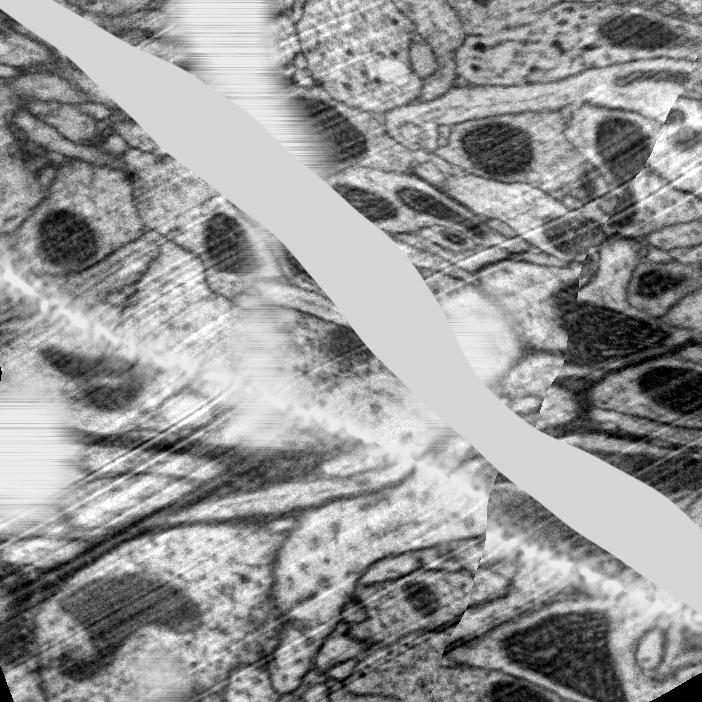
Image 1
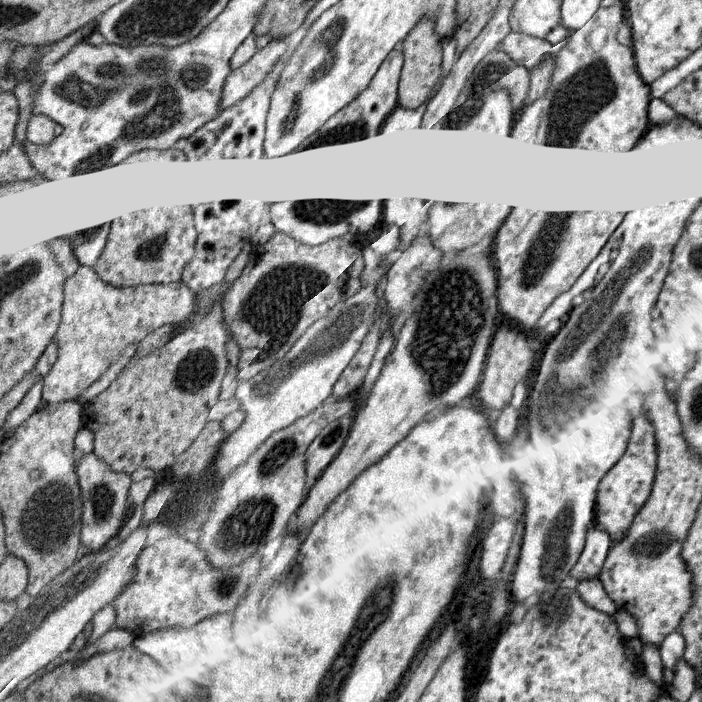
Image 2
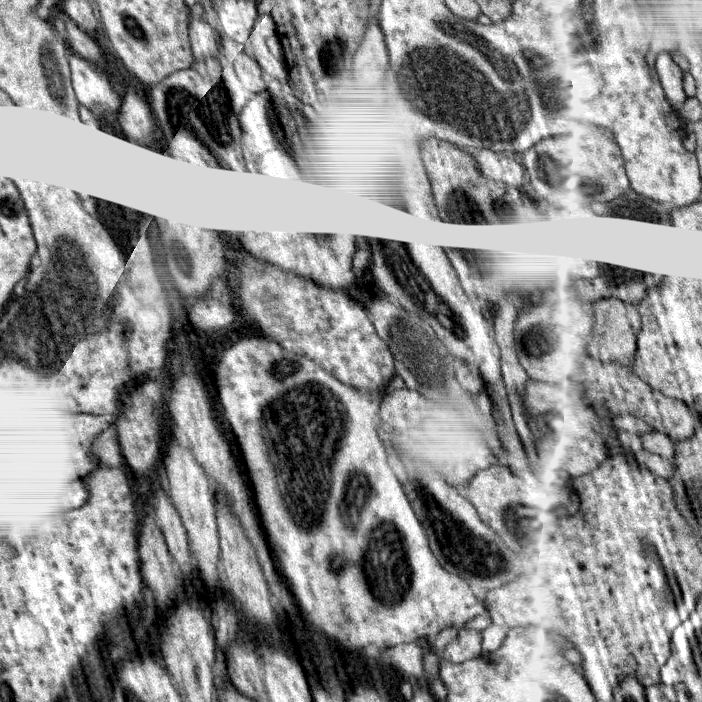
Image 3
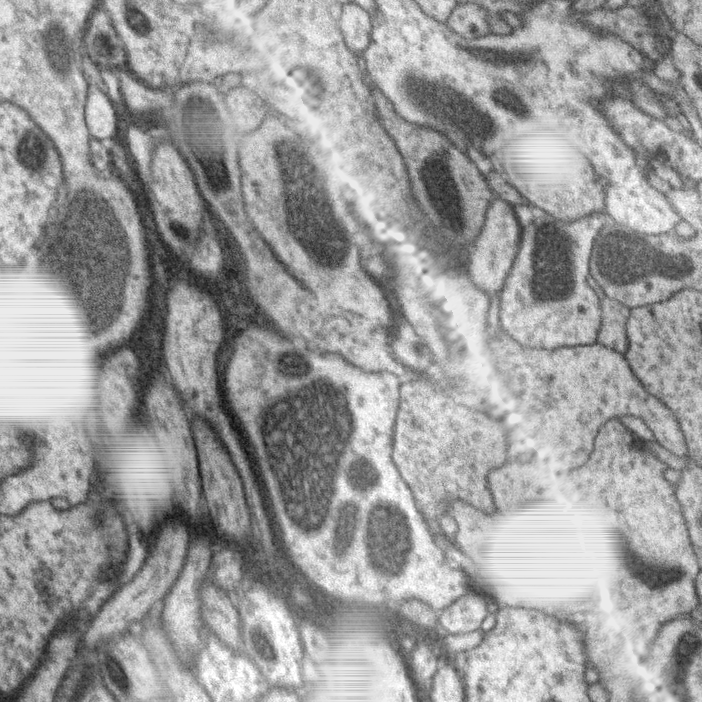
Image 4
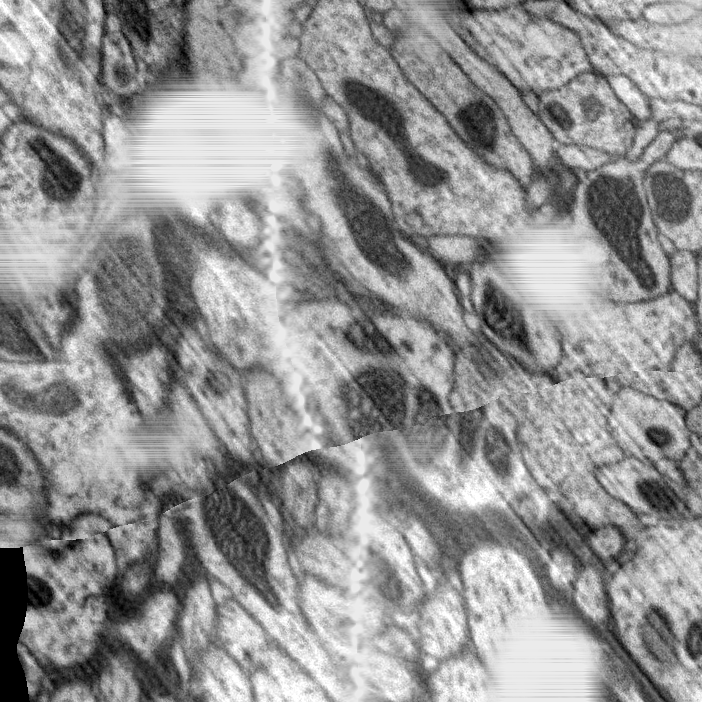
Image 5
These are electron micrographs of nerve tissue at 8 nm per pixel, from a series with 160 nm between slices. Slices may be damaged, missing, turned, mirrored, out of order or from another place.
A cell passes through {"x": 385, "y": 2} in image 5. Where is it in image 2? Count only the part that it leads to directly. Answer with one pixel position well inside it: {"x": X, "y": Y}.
{"x": 405, "y": 202}

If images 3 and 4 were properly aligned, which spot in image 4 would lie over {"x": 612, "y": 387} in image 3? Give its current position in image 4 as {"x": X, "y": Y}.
{"x": 598, "y": 382}

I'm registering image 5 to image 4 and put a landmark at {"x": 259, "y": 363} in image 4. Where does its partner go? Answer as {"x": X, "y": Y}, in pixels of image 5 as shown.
{"x": 310, "y": 336}

